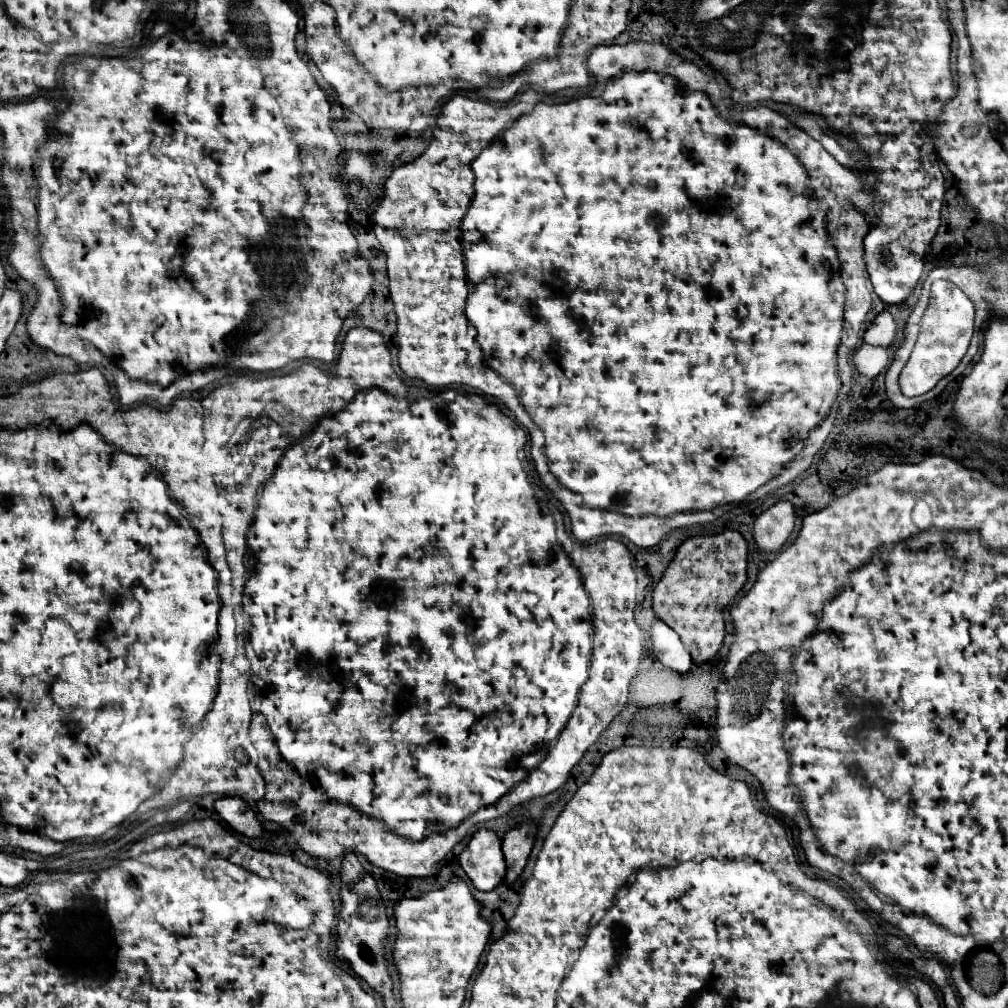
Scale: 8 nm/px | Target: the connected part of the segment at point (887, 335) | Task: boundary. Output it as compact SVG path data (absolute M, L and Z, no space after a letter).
M882 311L880 315L876 315L872 325L864 333L864 343L868 345L888 347L894 343L894 339L896 339L896 323L888 311Z

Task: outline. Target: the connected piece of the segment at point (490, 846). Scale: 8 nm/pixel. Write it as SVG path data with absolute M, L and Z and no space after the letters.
M478 829L460 855L460 865L480 891L492 891L506 877L502 839L490 829Z

